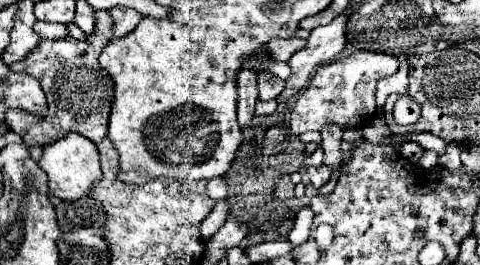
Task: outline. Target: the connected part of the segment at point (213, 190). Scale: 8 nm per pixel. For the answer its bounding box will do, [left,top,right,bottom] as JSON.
[194,177,228,199]

